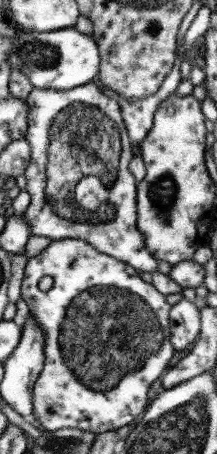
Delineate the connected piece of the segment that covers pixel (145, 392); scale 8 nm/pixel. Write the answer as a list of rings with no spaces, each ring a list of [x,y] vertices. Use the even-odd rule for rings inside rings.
[[[61,239],[51,240],[49,245],[38,255],[29,259],[27,269],[25,269],[25,279],[22,283],[22,296],[31,314],[41,323],[42,329],[46,334],[45,354],[46,363],[41,371],[35,388],[33,389],[33,408],[35,423],[44,425],[49,430],[61,430],[78,428],[86,432],[105,433],[111,430],[117,430],[124,426],[129,426],[137,416],[142,415],[149,406],[149,390],[155,380],[161,378],[161,374],[169,368],[171,360],[175,358],[175,348],[173,348],[172,331],[171,331],[171,312],[172,303],[169,297],[162,292],[158,292],[153,283],[141,280],[140,272],[129,263],[115,258],[113,255],[103,254],[97,250],[90,242],[81,239]],[[45,276],[53,279],[52,287],[48,290],[41,290],[39,282]]]

